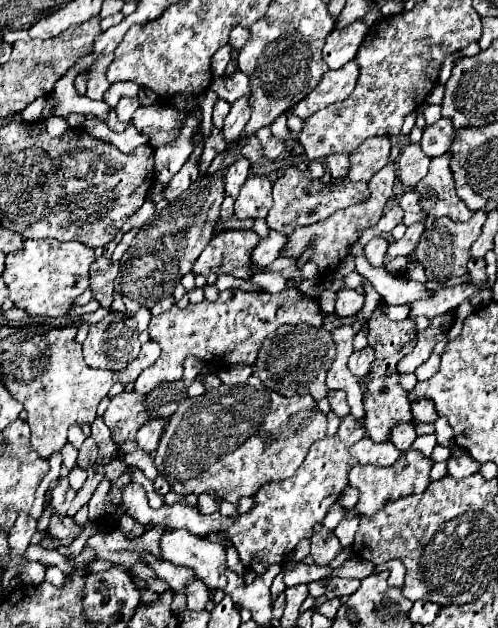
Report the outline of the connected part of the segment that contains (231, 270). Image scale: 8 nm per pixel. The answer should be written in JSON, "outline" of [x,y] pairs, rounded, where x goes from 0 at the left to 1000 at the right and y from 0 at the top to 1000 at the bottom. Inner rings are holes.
{"outline":[[[460,366],[448,373],[432,373],[416,395],[404,401],[400,414],[388,424],[392,436],[464,436],[488,446],[508,439],[504,433],[504,404],[520,389],[520,376],[504,369]]]}

